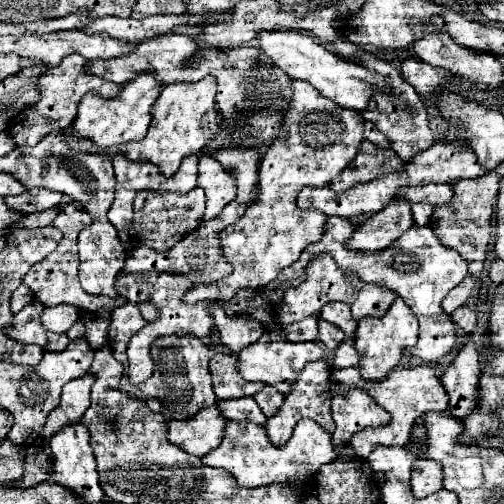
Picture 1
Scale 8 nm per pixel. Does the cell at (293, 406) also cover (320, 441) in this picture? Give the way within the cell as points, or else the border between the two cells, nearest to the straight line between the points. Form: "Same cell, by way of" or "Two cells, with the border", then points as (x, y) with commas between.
Two cells, with the border (266, 426), (271, 444), (281, 447), (291, 439), (294, 427), (299, 423), (299, 420), (311, 419), (319, 424)

